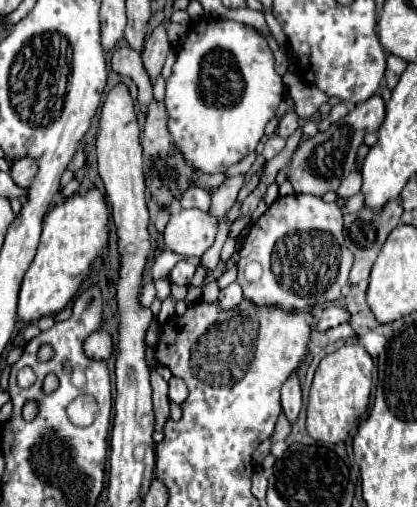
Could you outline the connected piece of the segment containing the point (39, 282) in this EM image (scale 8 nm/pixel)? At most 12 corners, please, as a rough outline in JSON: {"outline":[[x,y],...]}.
{"outline":[[106,197],[43,220],[18,317],[56,315],[108,247]]}

